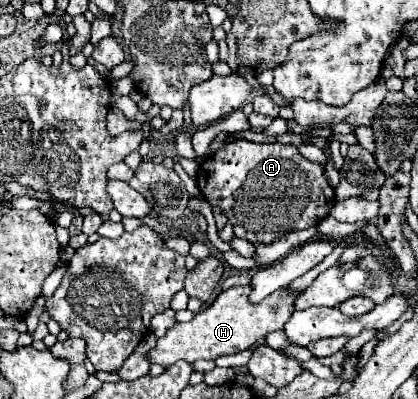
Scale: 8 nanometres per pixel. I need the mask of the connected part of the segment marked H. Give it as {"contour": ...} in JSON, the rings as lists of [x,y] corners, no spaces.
{"contour":[[[236,286],[224,290],[206,310],[198,312],[190,322],[176,322],[172,328],[168,328],[168,332],[162,338],[158,338],[154,350],[150,350],[150,362],[168,368],[178,360],[186,362],[216,360],[218,356],[248,350],[262,336],[274,330],[282,330],[294,312],[294,300],[298,294],[290,294],[286,288],[274,292],[270,298],[262,300],[260,304],[250,304],[248,302],[250,288],[252,286]]]}

